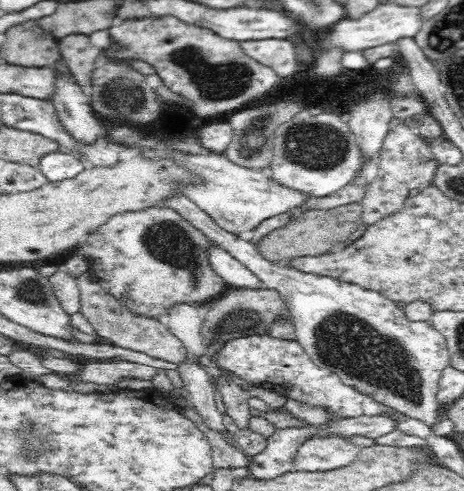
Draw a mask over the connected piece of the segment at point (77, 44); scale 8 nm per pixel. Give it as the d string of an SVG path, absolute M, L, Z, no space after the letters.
M69 35L59 39L58 43L58 56L63 56L76 82L81 86L92 87L95 61L103 58L103 51L92 45L90 38L85 35Z

